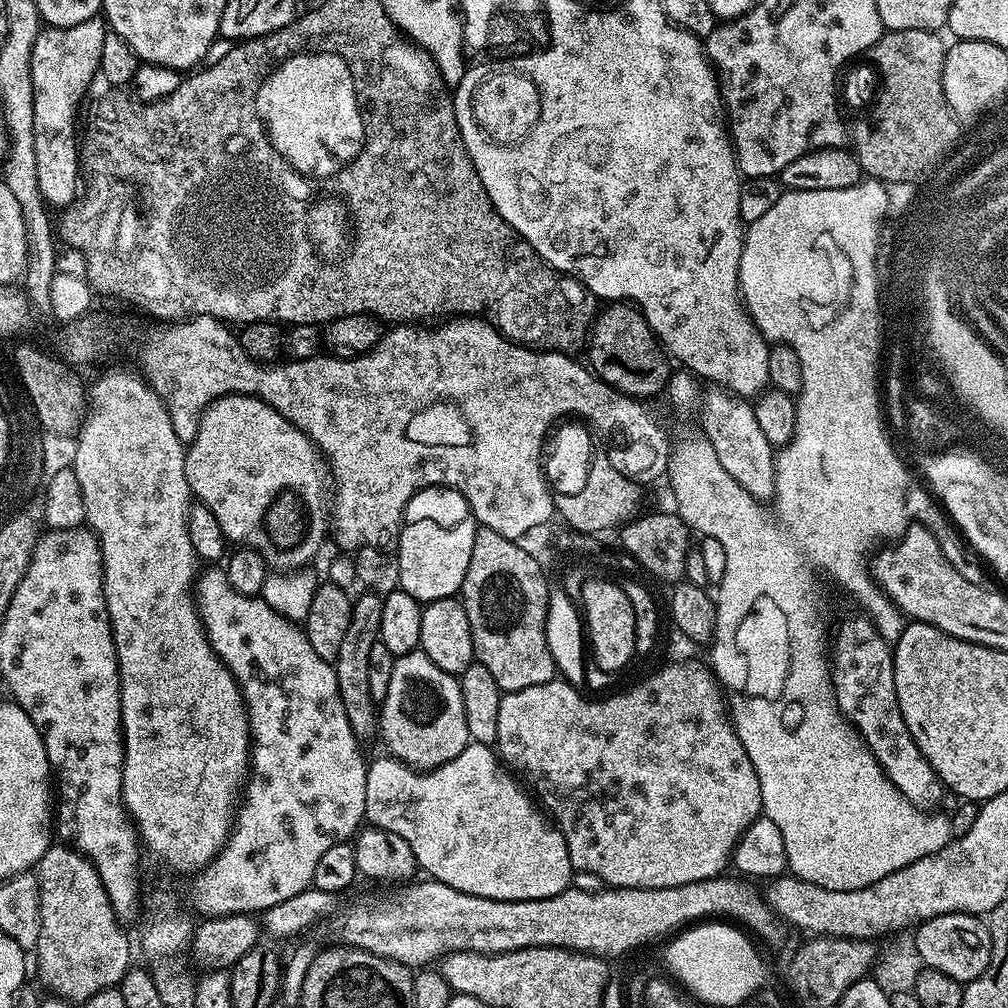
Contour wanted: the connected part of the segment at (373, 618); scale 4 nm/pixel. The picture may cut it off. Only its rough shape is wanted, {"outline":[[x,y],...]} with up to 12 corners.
{"outline":[[384,596],[352,601],[334,667],[346,722],[377,739],[370,650],[380,639]]}

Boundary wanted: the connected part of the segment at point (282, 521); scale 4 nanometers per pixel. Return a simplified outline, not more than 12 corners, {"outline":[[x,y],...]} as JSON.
{"outline":[[219,396],[189,493],[298,570],[330,528],[322,457],[259,396]]}

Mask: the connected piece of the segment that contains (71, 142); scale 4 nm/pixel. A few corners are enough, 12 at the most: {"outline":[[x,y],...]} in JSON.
{"outline":[[107,23],[41,27],[30,58],[45,203],[78,194],[76,111]]}

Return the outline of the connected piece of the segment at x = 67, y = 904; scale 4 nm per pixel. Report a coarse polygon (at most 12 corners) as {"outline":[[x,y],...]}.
{"outline":[[50,846],[36,972],[53,997],[115,988],[132,948],[98,870]]}

